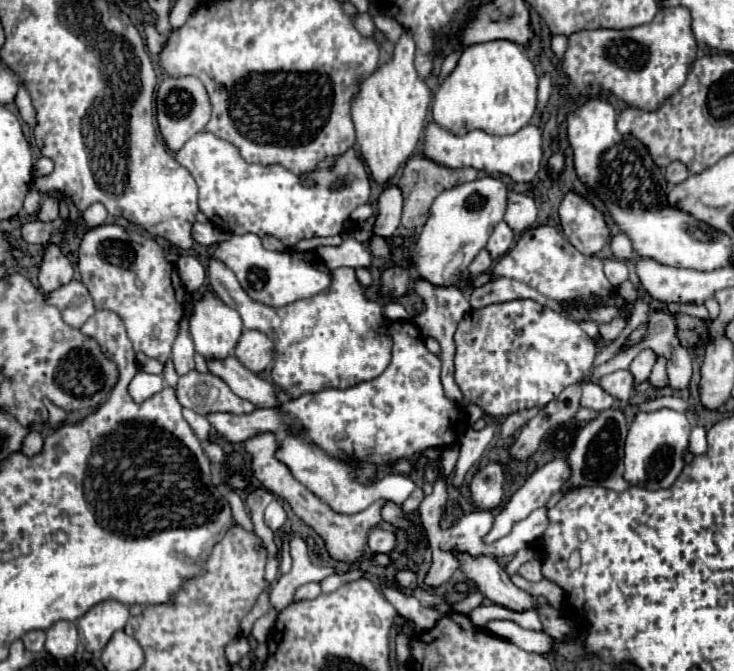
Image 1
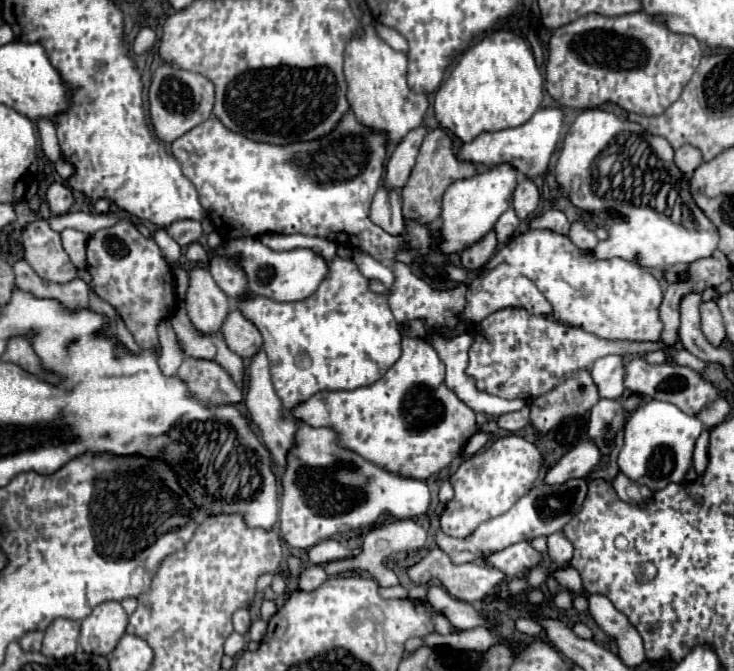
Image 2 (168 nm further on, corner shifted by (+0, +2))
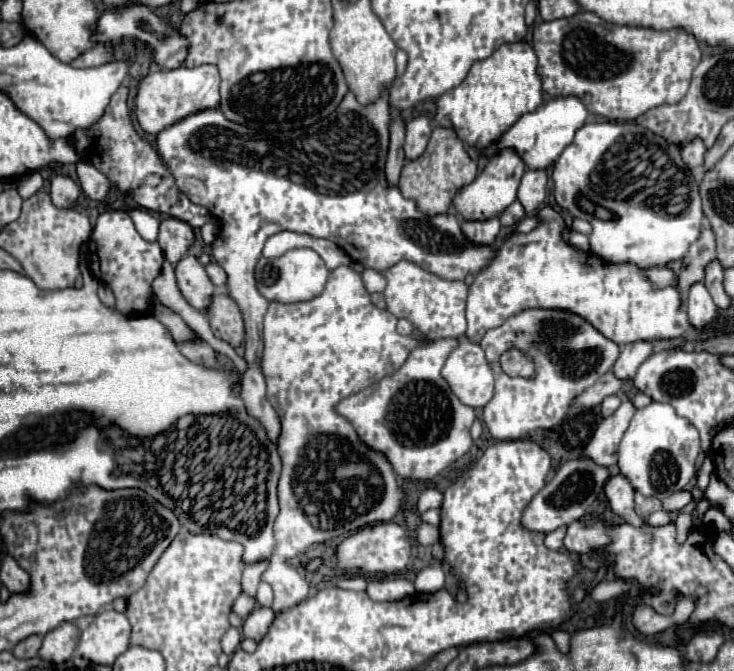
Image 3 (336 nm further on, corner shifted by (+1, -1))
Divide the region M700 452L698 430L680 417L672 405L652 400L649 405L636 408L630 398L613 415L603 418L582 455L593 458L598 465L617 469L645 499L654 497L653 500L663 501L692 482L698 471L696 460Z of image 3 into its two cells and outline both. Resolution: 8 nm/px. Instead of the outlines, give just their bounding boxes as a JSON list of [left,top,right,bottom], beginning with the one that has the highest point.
[[582,398,636,469],[617,401,701,500]]

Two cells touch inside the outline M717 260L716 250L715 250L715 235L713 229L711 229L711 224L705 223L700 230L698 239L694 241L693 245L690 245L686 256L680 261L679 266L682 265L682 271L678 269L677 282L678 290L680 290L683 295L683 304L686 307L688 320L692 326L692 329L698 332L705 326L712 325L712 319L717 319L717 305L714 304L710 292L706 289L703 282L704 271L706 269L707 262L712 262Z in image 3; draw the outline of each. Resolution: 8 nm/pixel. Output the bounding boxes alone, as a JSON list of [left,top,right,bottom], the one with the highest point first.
[[676,223,717,305],[684,282,717,332]]

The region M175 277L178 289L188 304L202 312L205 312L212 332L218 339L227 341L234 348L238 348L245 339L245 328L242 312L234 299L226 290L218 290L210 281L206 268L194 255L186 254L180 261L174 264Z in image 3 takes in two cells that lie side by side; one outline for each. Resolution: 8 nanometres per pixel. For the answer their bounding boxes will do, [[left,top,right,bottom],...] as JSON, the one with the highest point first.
[[174,254,219,312],[205,290,245,348]]

